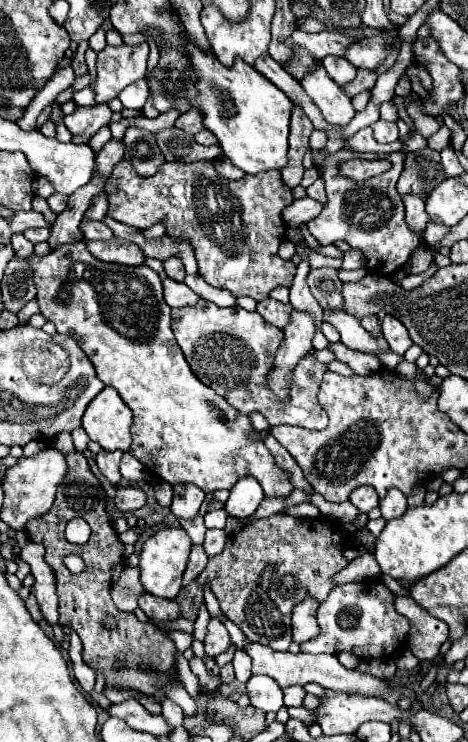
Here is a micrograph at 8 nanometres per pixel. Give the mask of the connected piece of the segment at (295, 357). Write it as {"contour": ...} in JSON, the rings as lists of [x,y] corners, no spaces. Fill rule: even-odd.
{"contour":[[[292,310],[290,322],[284,326],[284,342],[276,352],[276,362],[268,380],[268,386],[272,386],[272,392],[276,392],[280,400],[288,398],[292,368],[308,354],[308,350],[312,350],[314,332],[314,316],[310,312]]]}

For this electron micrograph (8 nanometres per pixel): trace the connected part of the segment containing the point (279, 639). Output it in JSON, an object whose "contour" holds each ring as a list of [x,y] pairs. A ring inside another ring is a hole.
{"contour":[[[286,514],[260,518],[230,536],[224,550],[208,558],[196,582],[210,584],[224,616],[230,618],[248,640],[274,650],[288,650],[292,642],[292,608],[304,596],[322,602],[330,594],[334,588],[330,578],[348,564],[342,556],[344,544],[346,538],[340,526],[324,520],[306,518],[300,522]]]}

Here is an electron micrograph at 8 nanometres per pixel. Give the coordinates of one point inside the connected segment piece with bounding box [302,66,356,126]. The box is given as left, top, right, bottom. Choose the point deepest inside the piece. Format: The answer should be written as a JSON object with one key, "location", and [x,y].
{"location":[335,106]}

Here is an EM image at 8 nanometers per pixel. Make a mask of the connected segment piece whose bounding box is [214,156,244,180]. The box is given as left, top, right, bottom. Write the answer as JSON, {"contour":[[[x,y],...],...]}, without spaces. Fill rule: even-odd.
{"contour":[[[222,156],[220,160],[216,160],[216,162],[214,162],[214,166],[216,166],[218,174],[222,174],[222,176],[224,176],[224,178],[228,178],[228,180],[240,180],[240,178],[244,176],[244,172],[242,172],[240,168],[232,166],[232,164],[230,164],[230,160],[228,160],[226,156]]]}

